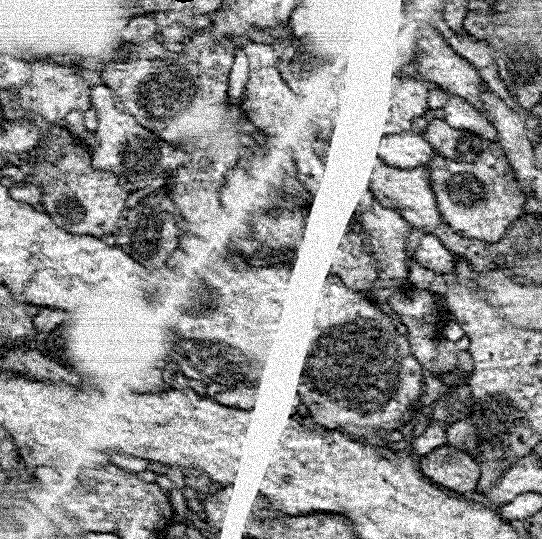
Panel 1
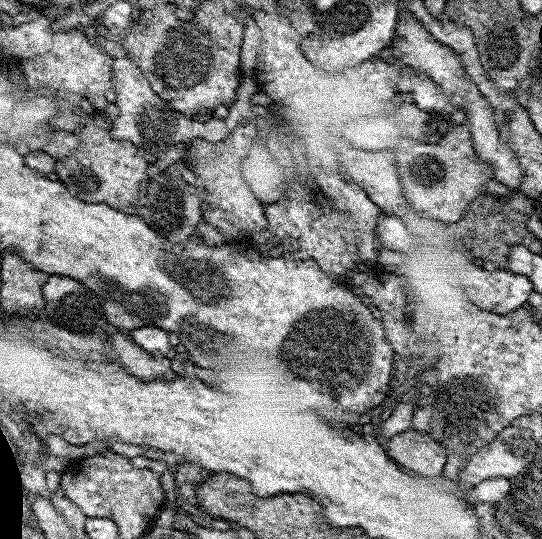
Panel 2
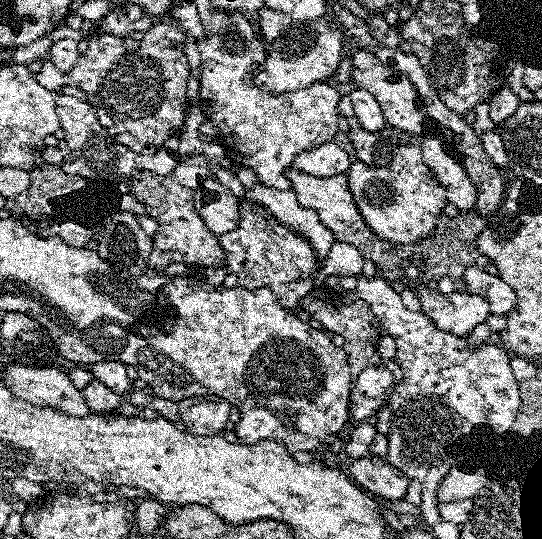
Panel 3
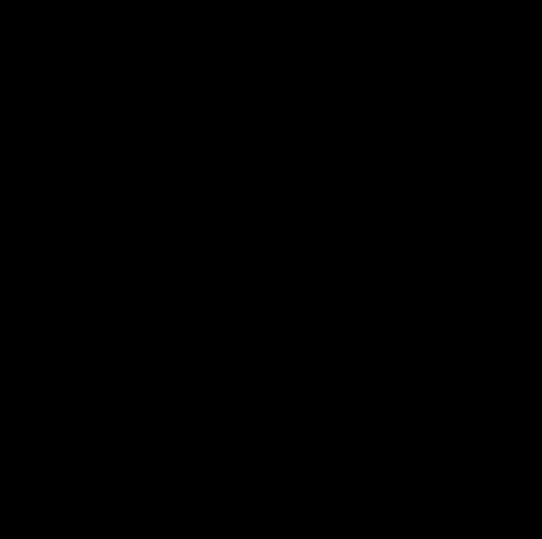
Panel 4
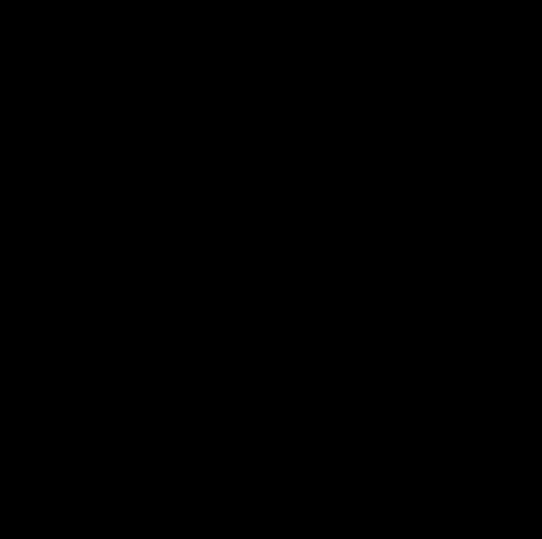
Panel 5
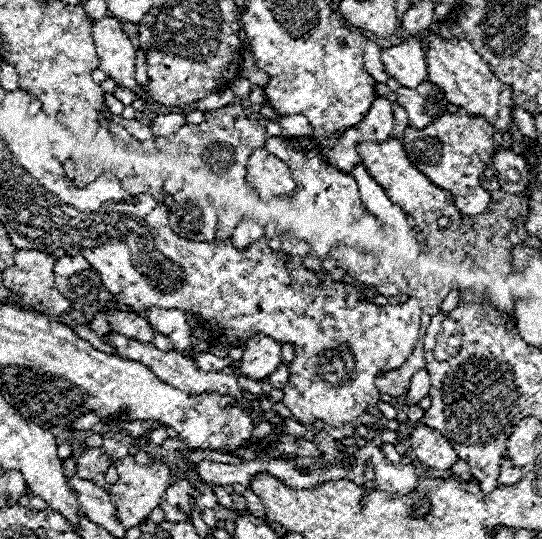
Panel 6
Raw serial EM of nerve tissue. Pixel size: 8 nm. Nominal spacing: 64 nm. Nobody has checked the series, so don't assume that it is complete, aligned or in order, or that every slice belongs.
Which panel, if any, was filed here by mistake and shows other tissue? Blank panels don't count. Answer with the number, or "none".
none

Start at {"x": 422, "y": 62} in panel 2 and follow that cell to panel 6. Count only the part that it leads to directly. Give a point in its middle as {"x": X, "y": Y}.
{"x": 466, "y": 79}

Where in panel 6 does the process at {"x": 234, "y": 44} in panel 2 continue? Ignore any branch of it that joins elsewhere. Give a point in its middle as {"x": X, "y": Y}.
{"x": 190, "y": 47}

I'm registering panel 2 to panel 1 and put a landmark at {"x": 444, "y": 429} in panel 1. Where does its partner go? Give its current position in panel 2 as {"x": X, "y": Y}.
{"x": 411, "y": 412}

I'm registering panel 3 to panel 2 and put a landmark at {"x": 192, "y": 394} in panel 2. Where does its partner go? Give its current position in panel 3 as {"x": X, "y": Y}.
{"x": 152, "y": 426}

